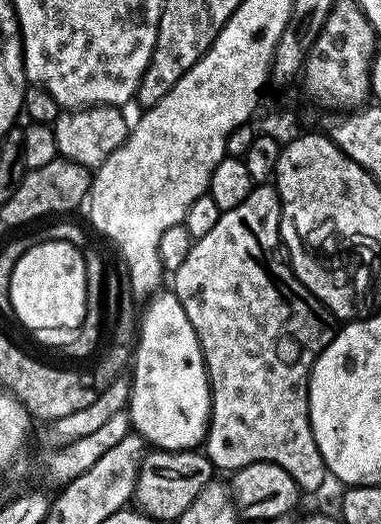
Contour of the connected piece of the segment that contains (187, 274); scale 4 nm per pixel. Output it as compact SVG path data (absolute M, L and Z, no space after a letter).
M272 182L254 186L253 191L247 193L247 198L239 205L235 205L235 209L221 212L219 221L215 221L215 226L208 231L207 237L196 239L191 253L187 253L186 259L183 260L183 265L179 265L179 269L172 271L171 279L173 279L172 293L175 297L179 297L179 305L183 305L187 318L195 329L195 337L199 337L203 361L209 374L209 392L213 398L213 404L209 410L209 432L205 434L203 453L213 462L218 472L232 473L252 463L274 463L279 465L279 469L287 469L287 473L291 473L291 477L297 482L302 492L319 490L324 485L325 479L327 480L327 472L323 453L319 453L319 445L315 445L315 437L311 433L309 375L313 371L314 361L319 357L319 353L323 353L323 349L327 349L334 335L338 334L339 327L330 311L297 280L297 274L294 273L283 254L281 202L276 186Z

